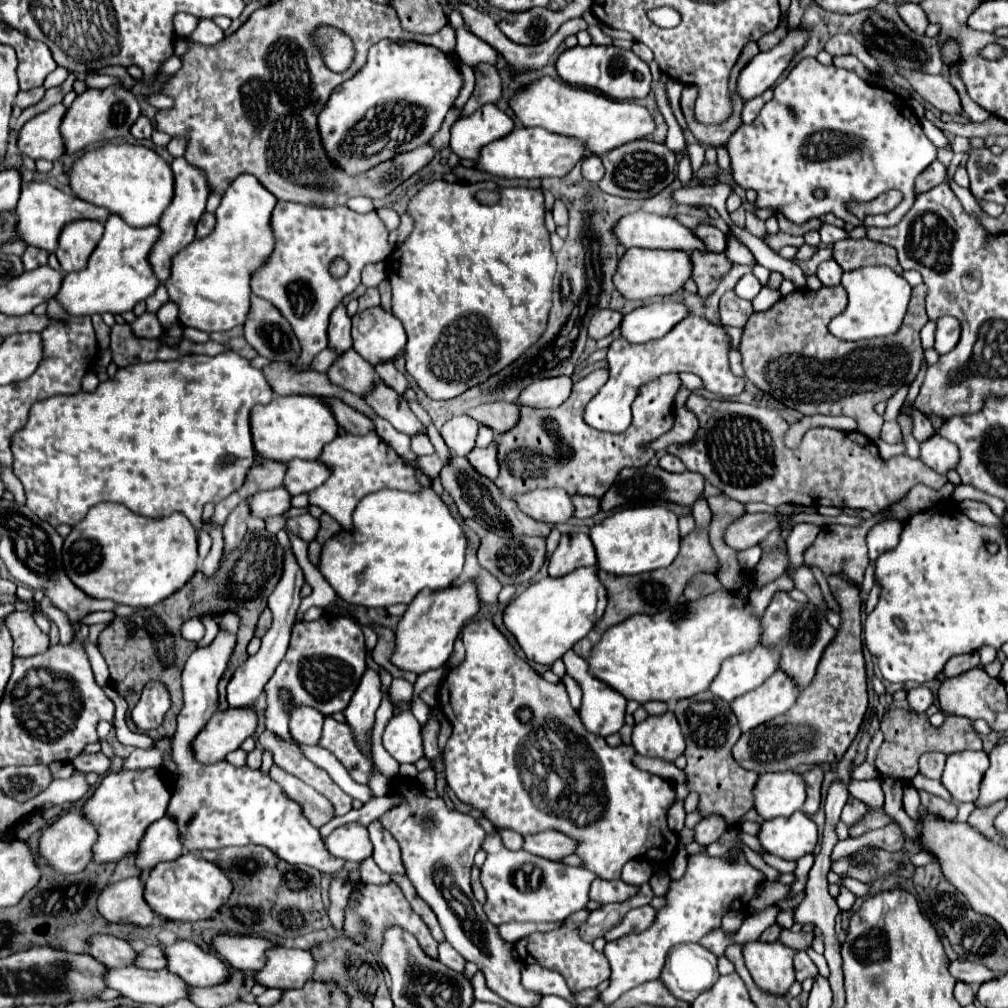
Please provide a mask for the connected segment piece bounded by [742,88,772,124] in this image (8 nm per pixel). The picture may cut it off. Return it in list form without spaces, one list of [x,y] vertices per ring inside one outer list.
[[[768,88],[766,92],[762,92],[760,96],[756,96],[754,100],[748,100],[746,106],[744,106],[744,112],[742,112],[742,122],[744,124],[750,124],[762,110],[762,106],[772,98],[772,88]]]

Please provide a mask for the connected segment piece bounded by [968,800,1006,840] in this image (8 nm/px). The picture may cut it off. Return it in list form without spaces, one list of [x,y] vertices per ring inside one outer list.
[[[1006,800],[988,804],[986,808],[976,808],[970,816],[968,822],[972,828],[976,828],[982,836],[986,836],[988,840],[996,840],[996,828],[994,828],[994,818],[998,816],[998,812],[1004,808]]]

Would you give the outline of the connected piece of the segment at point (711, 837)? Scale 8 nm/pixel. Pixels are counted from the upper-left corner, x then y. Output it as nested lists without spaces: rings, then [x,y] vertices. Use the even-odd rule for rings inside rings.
[[[710,816],[694,828],[694,840],[702,846],[708,846],[708,844],[716,842],[724,832],[726,832],[726,822],[718,816]]]

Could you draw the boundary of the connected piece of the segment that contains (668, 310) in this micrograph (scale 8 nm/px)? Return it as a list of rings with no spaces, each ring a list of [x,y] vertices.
[[[668,300],[668,302],[648,304],[624,316],[620,324],[622,336],[634,344],[662,338],[688,314],[690,310],[682,302]]]

